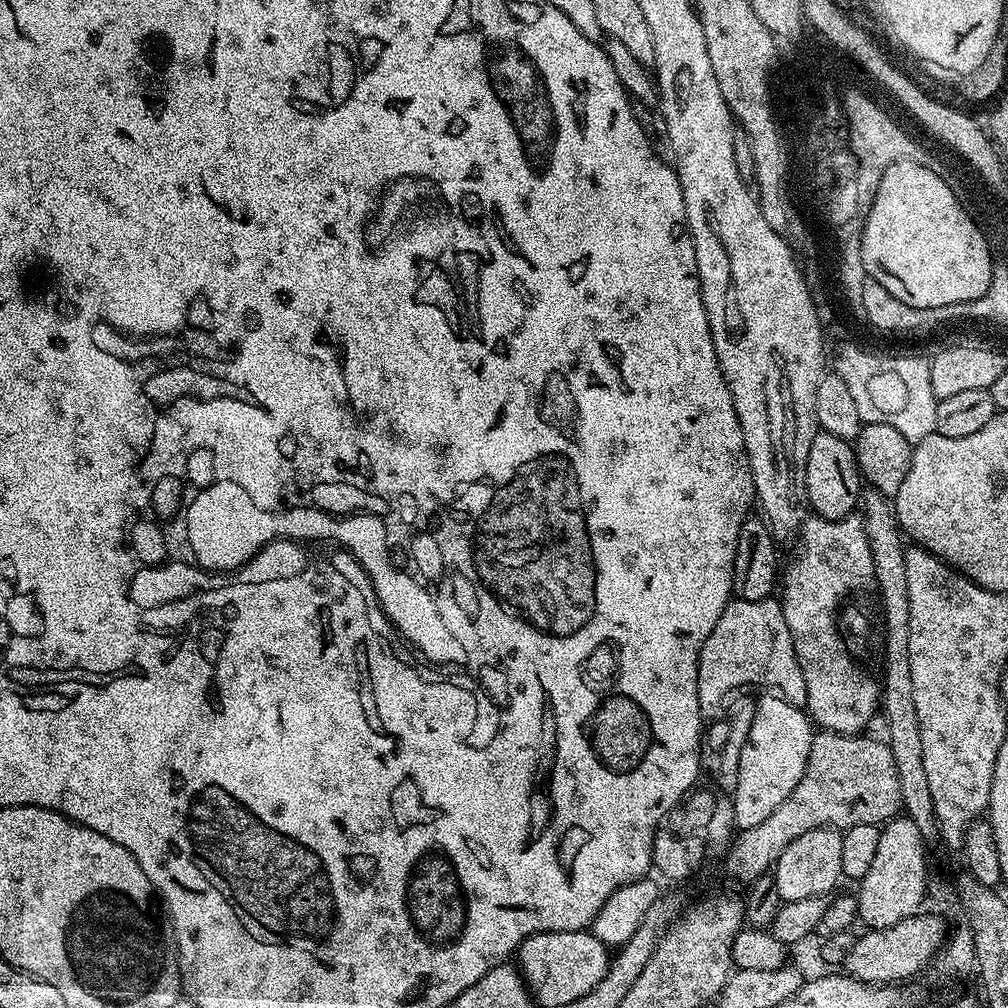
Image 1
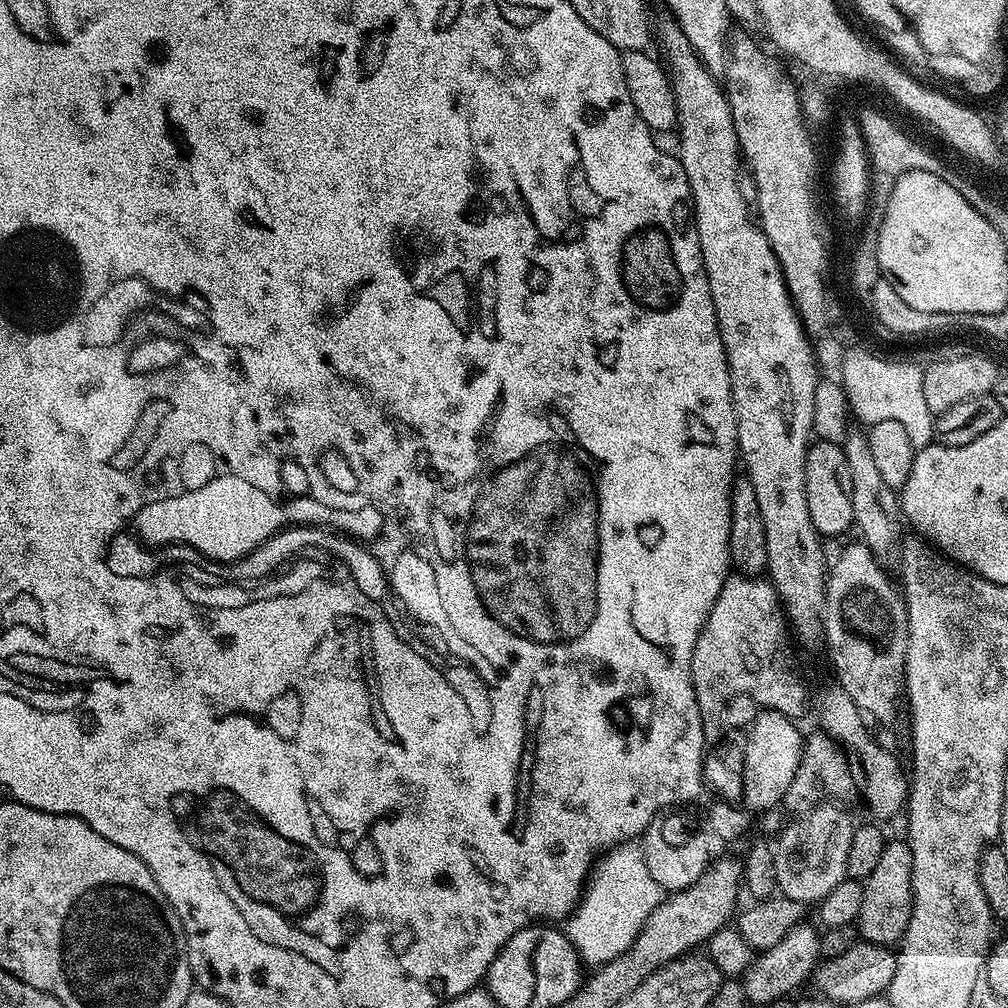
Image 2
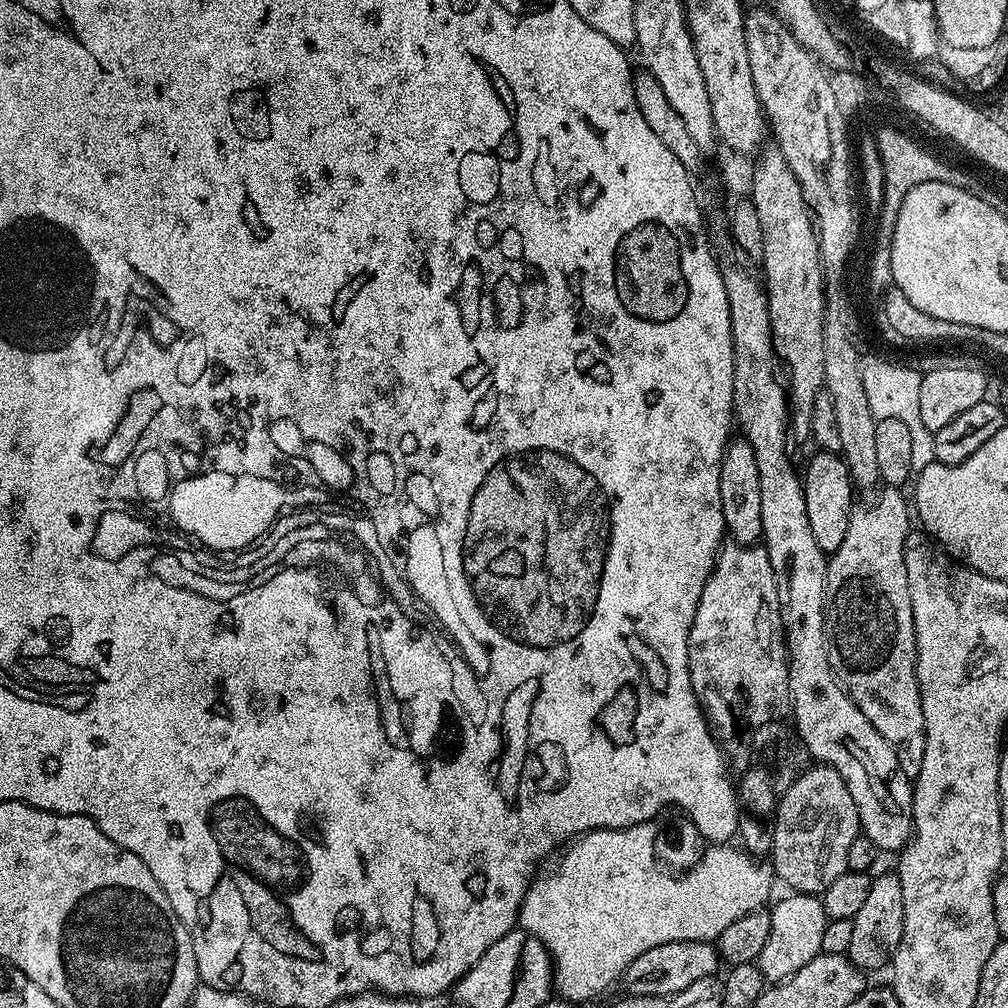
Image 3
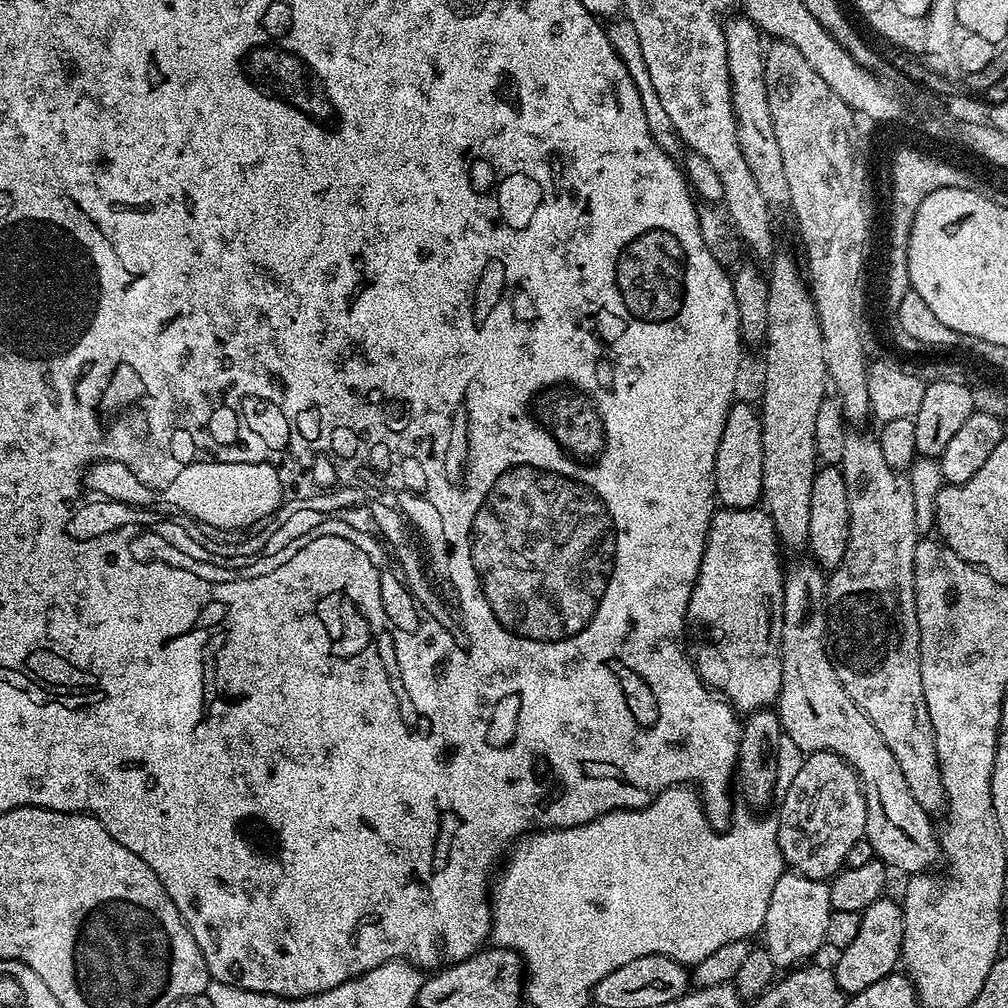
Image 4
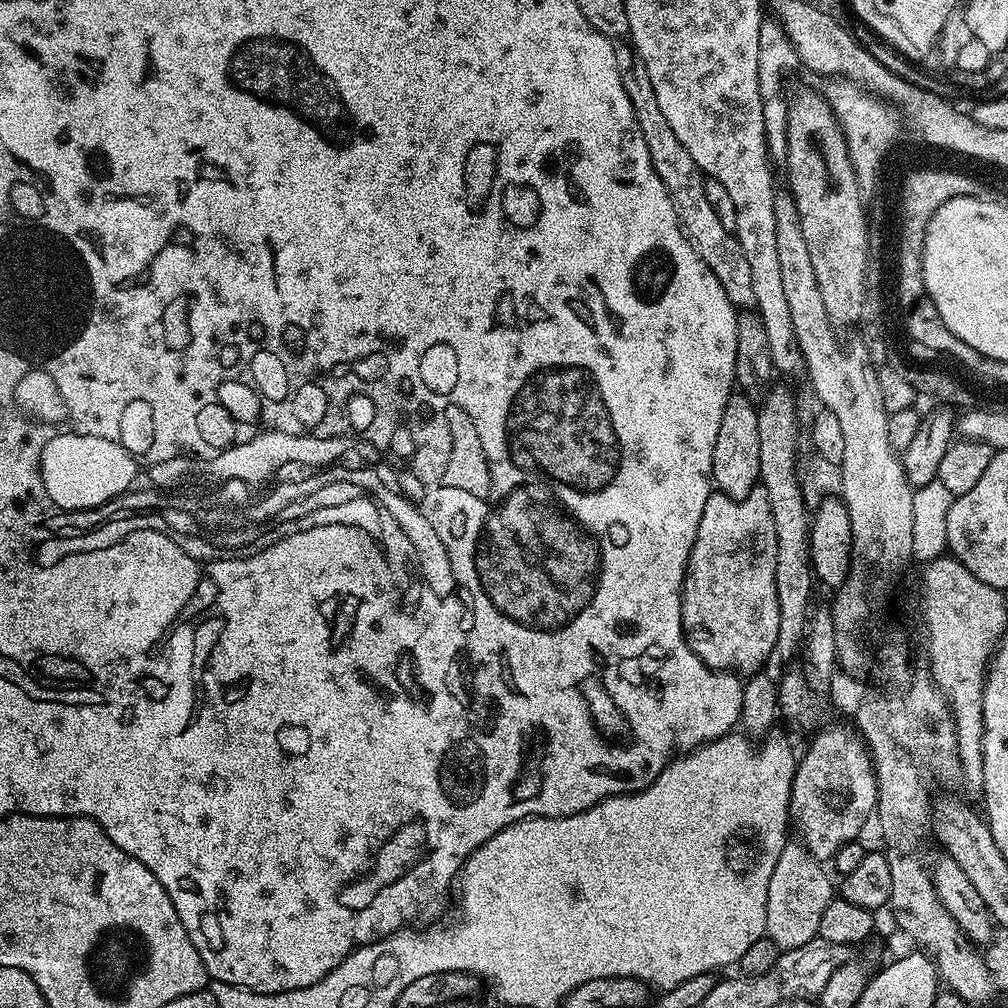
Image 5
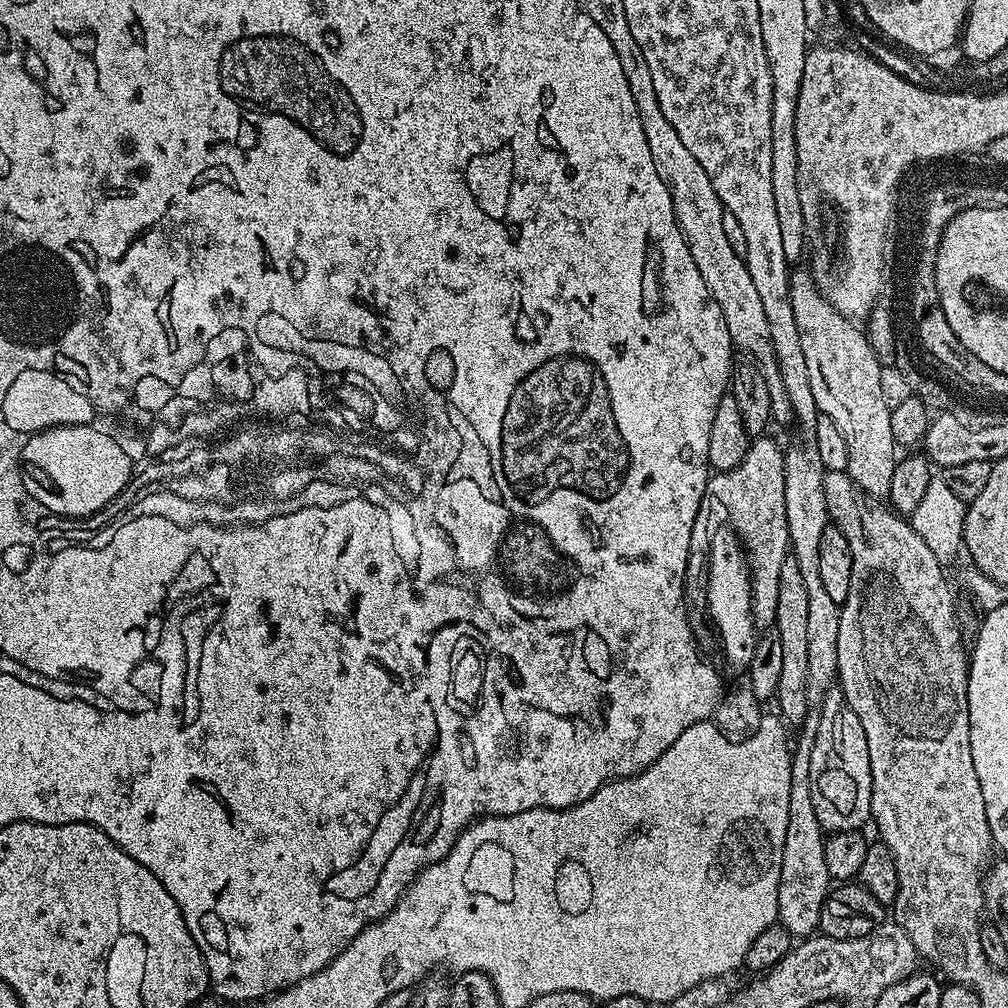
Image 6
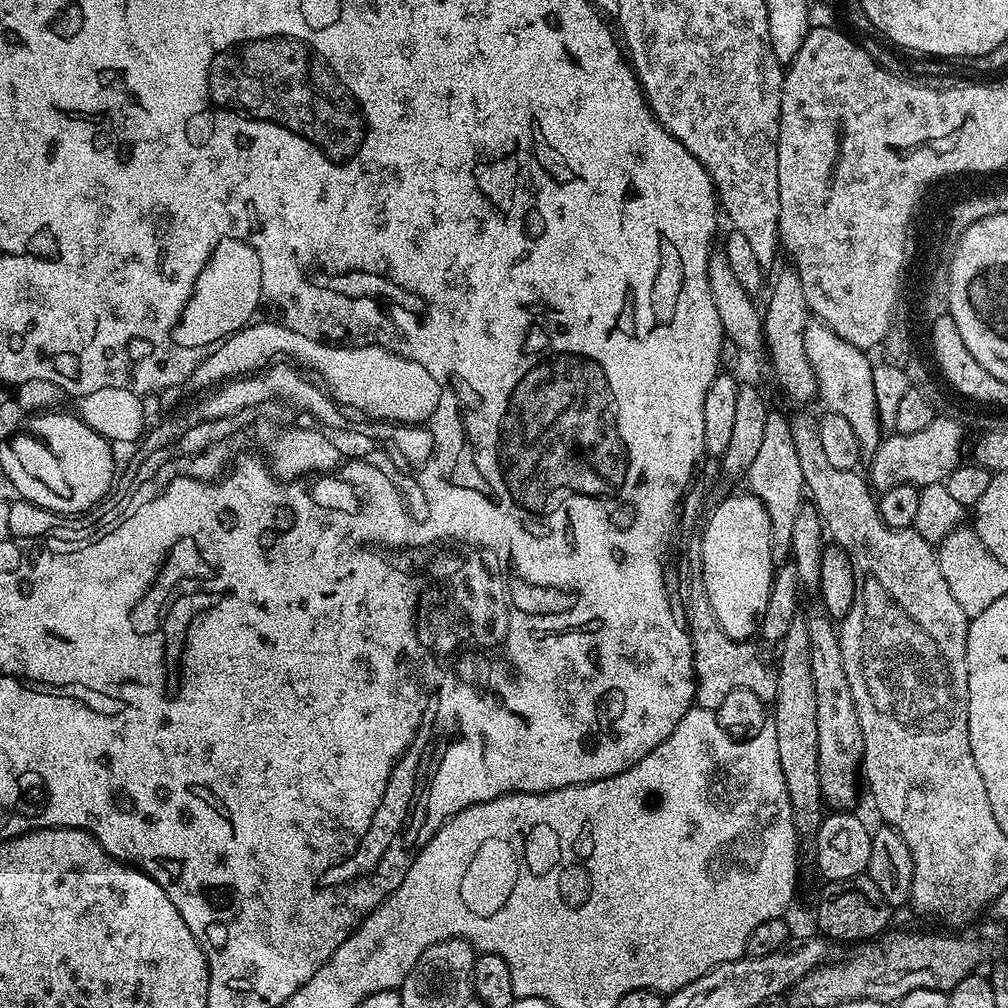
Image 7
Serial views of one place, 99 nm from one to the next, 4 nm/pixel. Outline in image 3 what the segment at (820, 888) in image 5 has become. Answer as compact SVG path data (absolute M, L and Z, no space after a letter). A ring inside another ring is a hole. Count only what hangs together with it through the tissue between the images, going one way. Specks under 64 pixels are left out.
M788 894L785 900L774 904L770 908L770 938L766 938L766 946L762 946L758 961L760 972L769 985L783 984L798 970L802 970L806 962L820 955L822 930L829 922L821 897L816 894Z

